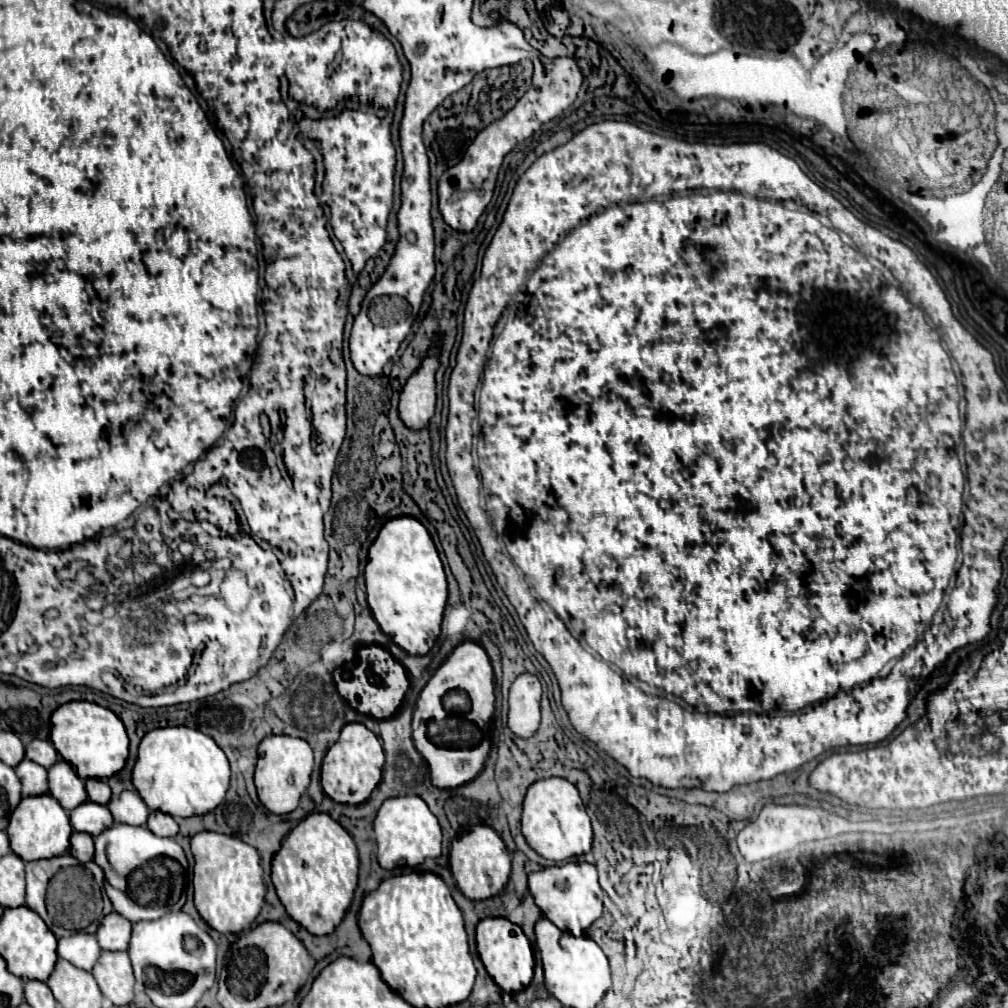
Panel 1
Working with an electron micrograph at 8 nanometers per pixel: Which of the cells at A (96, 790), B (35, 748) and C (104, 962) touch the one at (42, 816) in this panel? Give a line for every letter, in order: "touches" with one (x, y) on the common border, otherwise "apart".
A: apart
B: apart
C: apart

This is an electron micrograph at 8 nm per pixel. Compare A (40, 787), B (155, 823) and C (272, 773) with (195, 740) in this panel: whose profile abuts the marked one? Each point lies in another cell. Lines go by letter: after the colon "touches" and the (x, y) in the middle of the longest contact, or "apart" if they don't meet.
A: apart
B: touches (163, 812)
C: apart

